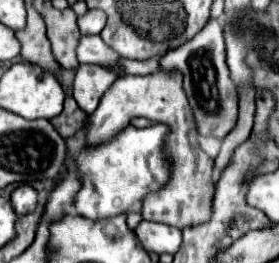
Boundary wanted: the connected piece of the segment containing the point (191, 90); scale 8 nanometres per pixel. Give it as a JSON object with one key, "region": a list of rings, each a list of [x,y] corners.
{"region":[[[218,18],[208,20],[208,24],[182,48],[168,52],[160,58],[160,68],[164,72],[178,72],[184,80],[184,92],[188,96],[198,132],[212,134],[216,138],[226,136],[238,118],[238,100],[234,100],[234,84],[230,84],[226,68],[226,52],[222,44],[222,22]]]}

